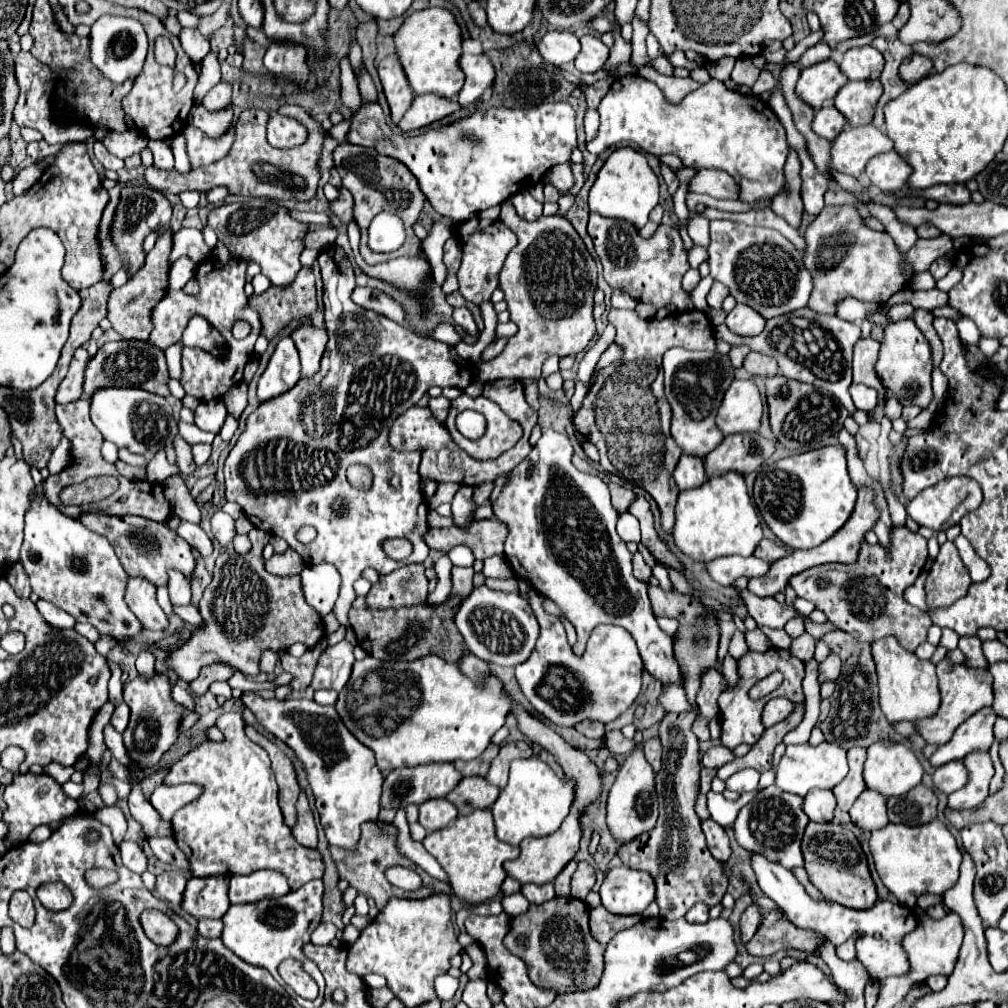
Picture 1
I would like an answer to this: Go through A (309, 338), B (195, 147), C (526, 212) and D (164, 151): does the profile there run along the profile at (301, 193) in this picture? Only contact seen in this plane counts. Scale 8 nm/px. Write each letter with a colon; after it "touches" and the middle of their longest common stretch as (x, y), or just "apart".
A: apart
B: touches (223, 156)
C: apart
D: touches (162, 169)

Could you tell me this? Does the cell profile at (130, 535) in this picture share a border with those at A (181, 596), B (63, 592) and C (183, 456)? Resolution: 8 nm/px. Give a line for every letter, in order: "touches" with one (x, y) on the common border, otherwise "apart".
A: touches (179, 571)
B: touches (97, 532)
C: apart

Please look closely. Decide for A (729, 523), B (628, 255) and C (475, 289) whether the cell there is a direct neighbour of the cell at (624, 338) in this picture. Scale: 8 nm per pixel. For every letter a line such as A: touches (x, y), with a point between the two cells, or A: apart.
A: touches (674, 512)
B: touches (686, 311)
C: apart

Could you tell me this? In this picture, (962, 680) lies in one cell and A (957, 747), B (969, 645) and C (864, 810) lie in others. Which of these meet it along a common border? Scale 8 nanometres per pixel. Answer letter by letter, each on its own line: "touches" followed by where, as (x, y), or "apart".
A: touches (963, 722)
B: touches (974, 667)
C: apart

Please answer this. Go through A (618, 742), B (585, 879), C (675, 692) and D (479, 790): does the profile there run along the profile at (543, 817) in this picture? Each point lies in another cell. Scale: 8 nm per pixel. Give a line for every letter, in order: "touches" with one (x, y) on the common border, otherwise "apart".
A: apart
B: apart
C: apart
D: touches (496, 799)

